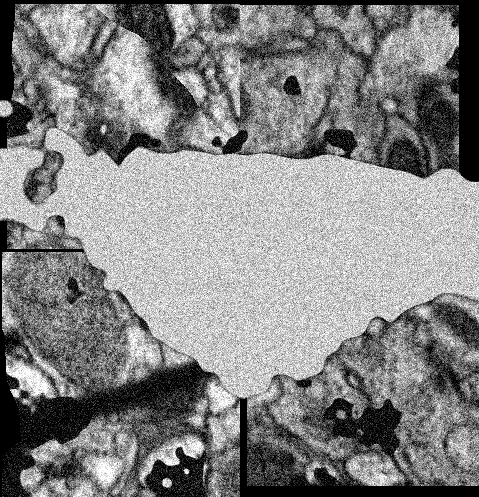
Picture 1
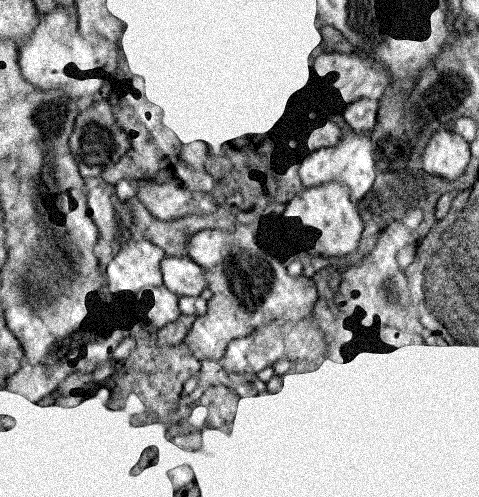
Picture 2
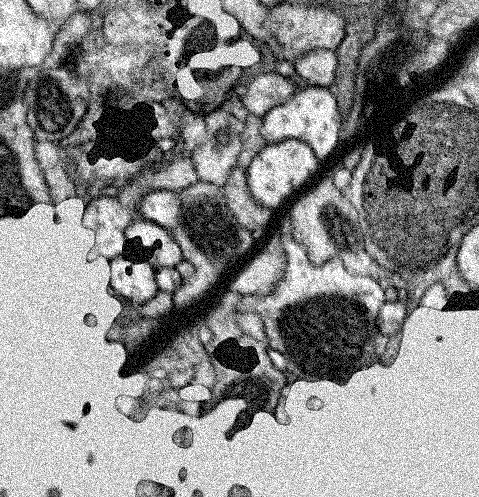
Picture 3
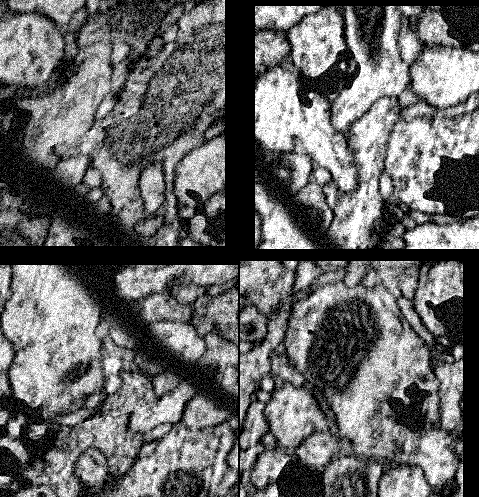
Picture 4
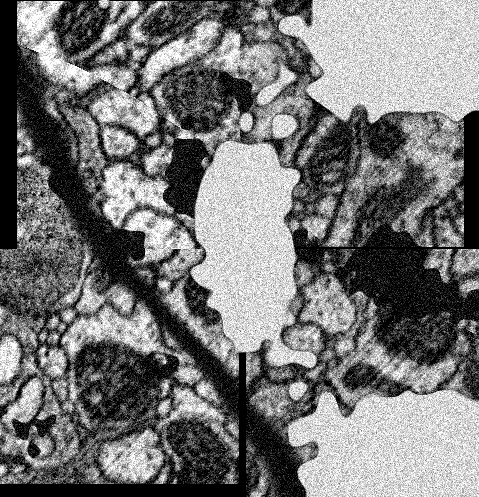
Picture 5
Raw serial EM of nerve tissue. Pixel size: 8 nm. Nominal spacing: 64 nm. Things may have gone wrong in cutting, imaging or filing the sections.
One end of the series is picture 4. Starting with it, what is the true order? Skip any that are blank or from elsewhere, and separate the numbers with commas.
4, 1, 2, 5, 3

